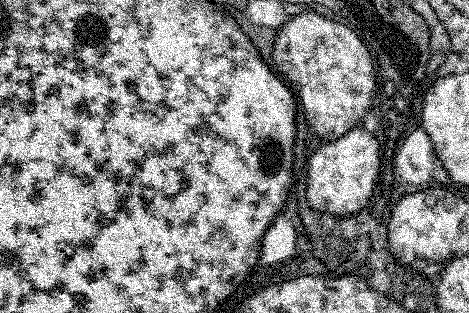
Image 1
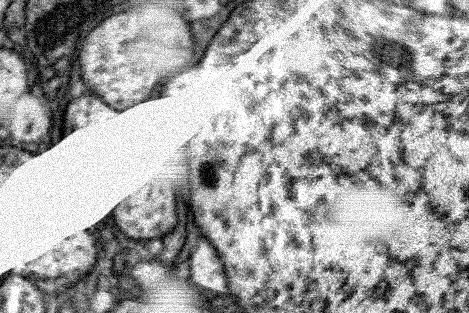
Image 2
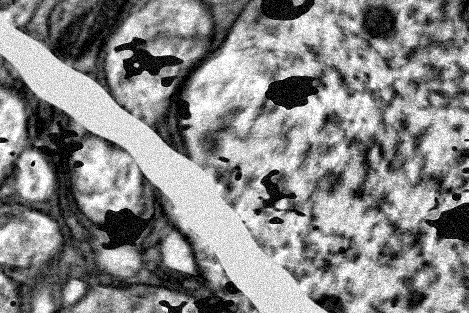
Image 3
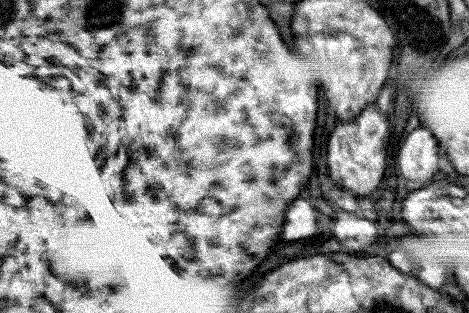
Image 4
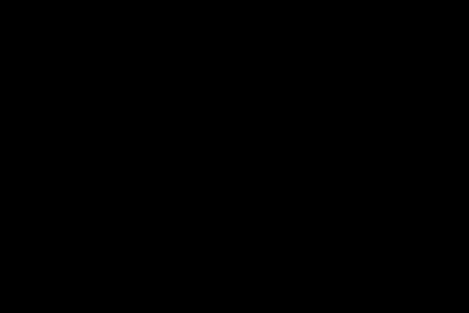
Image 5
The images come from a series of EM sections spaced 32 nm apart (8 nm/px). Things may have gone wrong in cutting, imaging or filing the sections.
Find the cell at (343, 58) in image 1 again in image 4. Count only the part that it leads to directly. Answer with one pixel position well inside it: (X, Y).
(353, 51)

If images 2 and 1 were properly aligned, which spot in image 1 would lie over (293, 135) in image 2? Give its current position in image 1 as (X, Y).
(182, 124)

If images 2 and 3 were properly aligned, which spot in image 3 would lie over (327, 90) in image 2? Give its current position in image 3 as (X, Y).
(340, 68)

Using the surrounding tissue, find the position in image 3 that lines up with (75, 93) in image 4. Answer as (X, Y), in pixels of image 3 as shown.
(428, 109)

